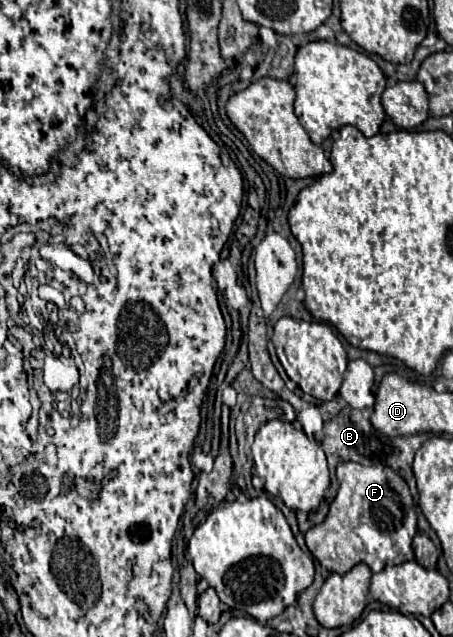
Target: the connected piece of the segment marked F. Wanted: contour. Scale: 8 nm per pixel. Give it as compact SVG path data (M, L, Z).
M357 462L337 464L339 492L329 506L327 518L309 528L305 534L307 548L329 572L345 574L355 564L365 562L371 572L379 572L389 560L403 564L413 560L413 526L417 524L417 512L413 518L413 498L407 482L385 464L363 466Z

